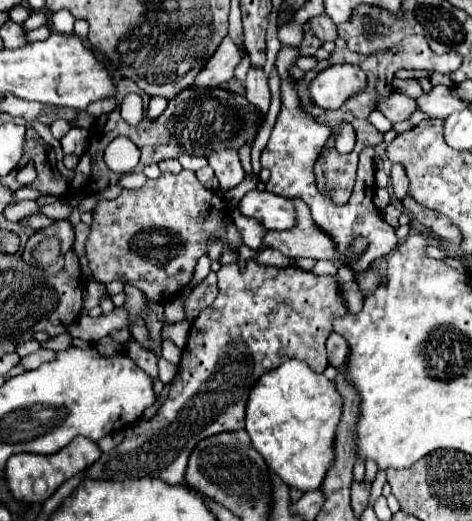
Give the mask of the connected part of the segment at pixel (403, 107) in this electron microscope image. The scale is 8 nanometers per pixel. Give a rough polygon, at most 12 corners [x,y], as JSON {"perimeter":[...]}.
{"perimeter":[[392,92],[376,106],[390,122],[406,120],[416,102]]}

